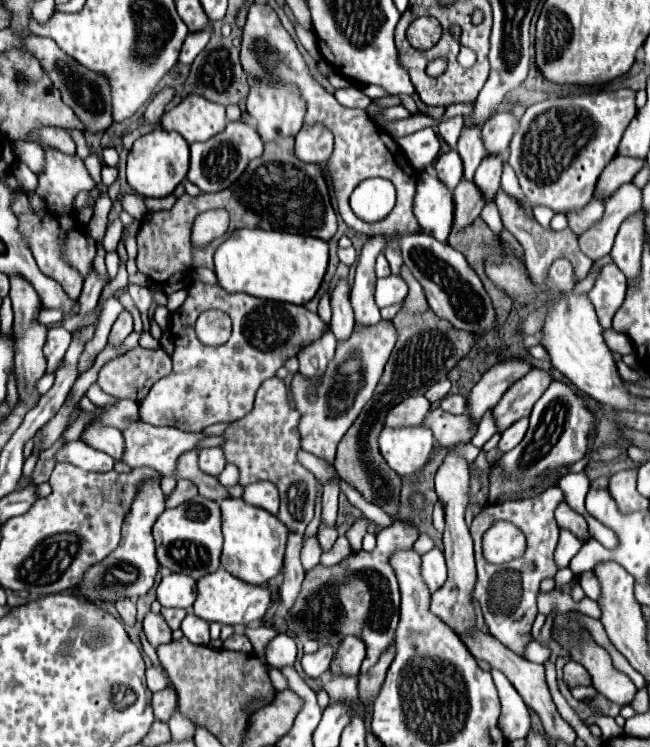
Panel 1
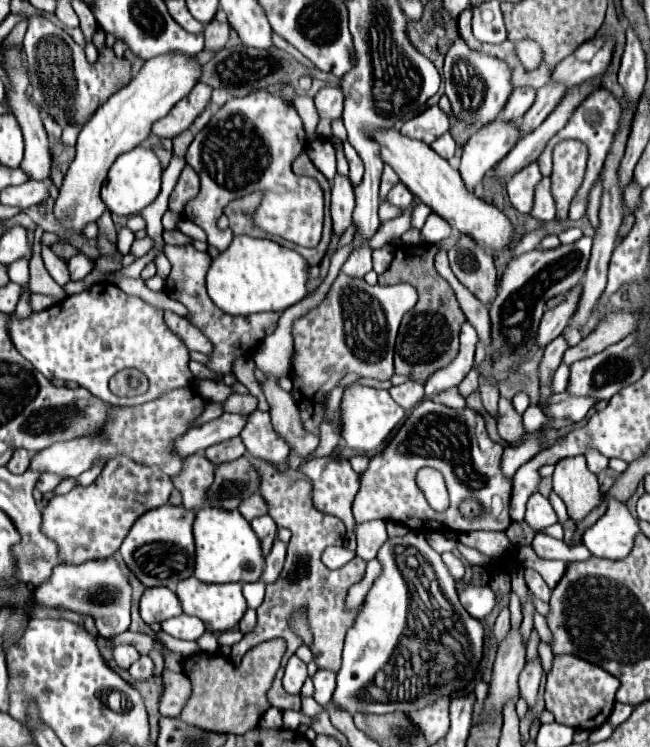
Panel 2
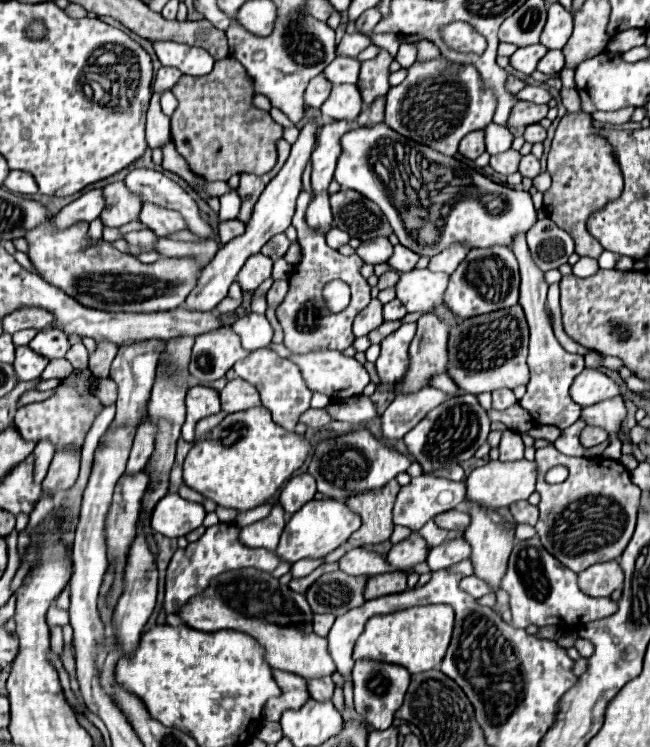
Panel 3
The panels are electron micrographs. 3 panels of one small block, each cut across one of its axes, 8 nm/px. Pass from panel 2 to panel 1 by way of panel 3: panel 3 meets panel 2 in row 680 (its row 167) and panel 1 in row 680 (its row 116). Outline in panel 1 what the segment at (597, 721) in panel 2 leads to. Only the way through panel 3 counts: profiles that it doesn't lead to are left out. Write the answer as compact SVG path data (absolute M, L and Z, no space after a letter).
M574 660L566 662L566 666L564 666L564 682L566 682L568 690L572 690L574 686L590 686L592 684L586 668Z

